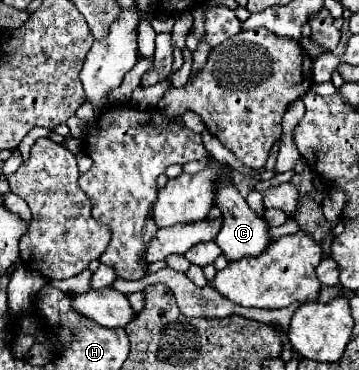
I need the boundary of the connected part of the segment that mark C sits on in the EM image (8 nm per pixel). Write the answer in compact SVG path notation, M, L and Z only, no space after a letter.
M207 153L207 157L199 159L199 161L193 161L193 163L185 163L183 165L183 171L185 173L199 173L207 167L211 167L213 163L217 163L217 171L219 171L219 177L217 177L217 187L215 187L215 207L221 209L223 213L223 225L221 225L221 231L217 233L215 237L215 243L221 247L221 251L227 255L227 261L235 261L235 259L241 259L241 257L247 257L247 255L257 255L261 253L261 249L265 249L265 245L271 241L271 237L267 235L267 229L269 225L257 217L245 197L239 193L239 189L233 185L233 179L231 179L231 173L233 173L233 167L227 165L227 163L219 163L217 159L211 157L211 153Z

